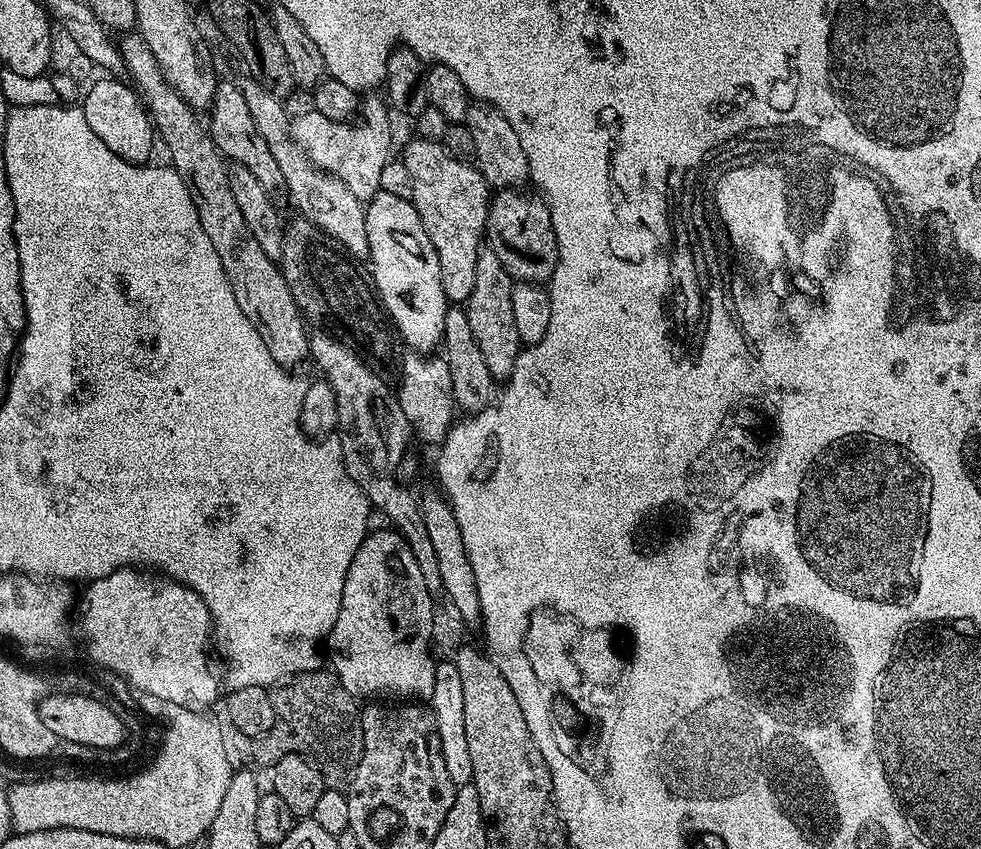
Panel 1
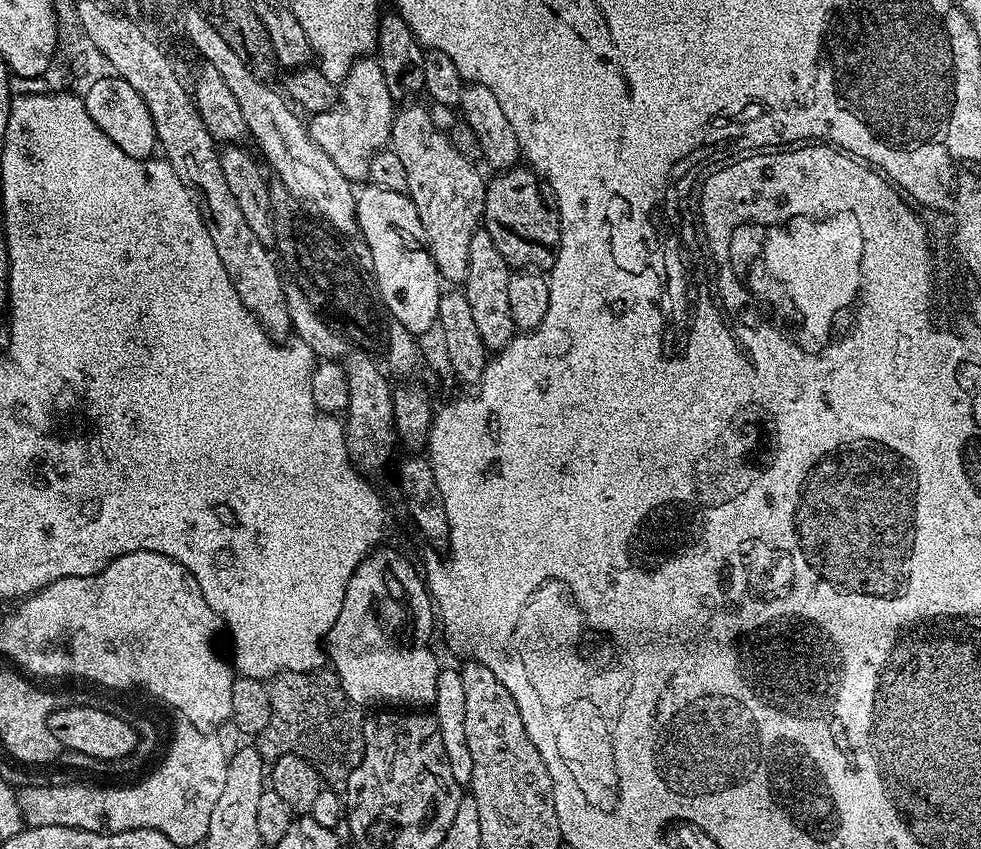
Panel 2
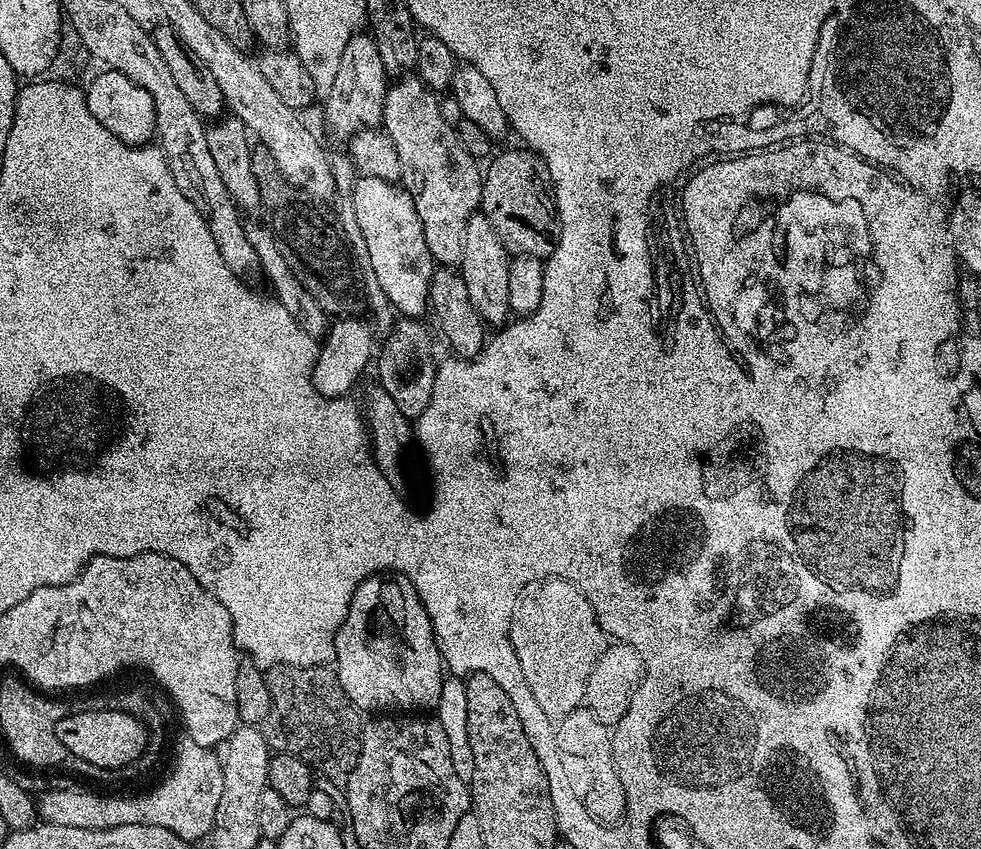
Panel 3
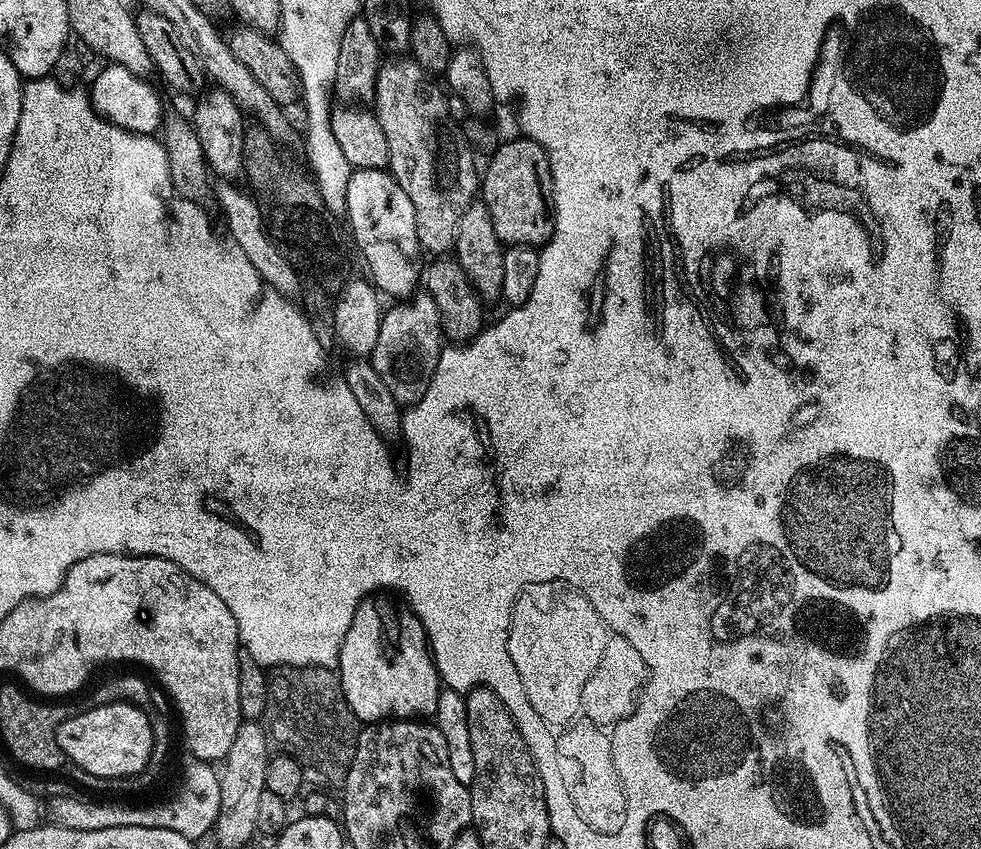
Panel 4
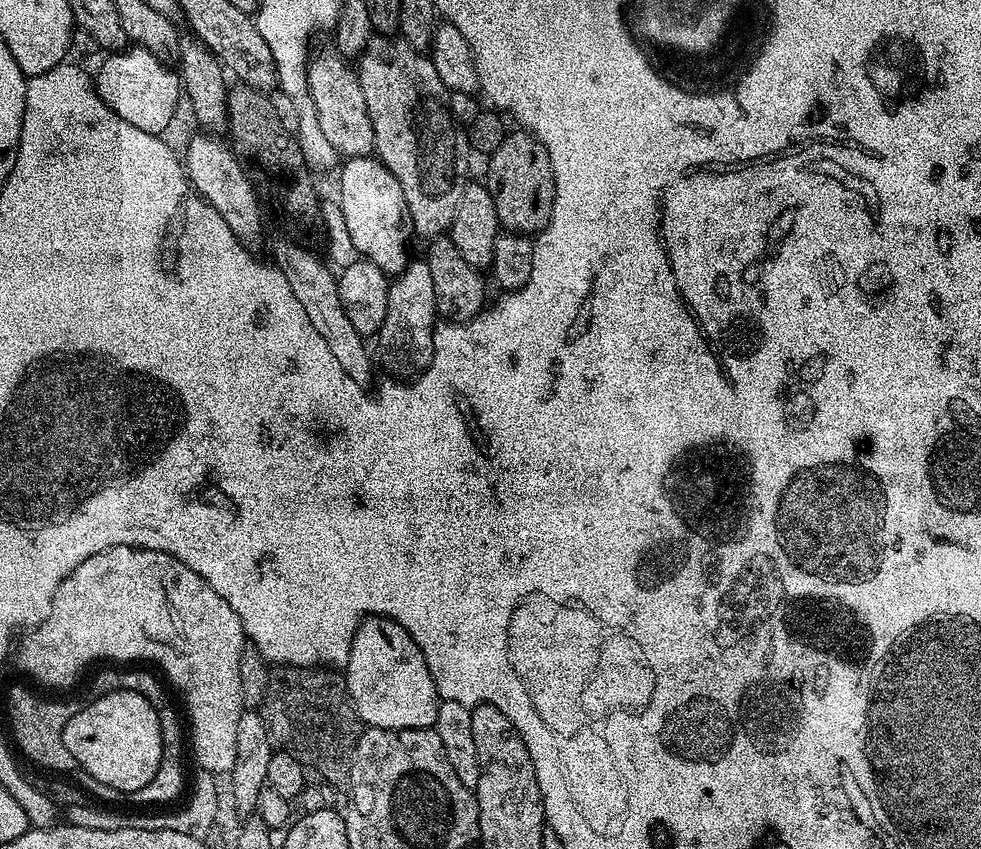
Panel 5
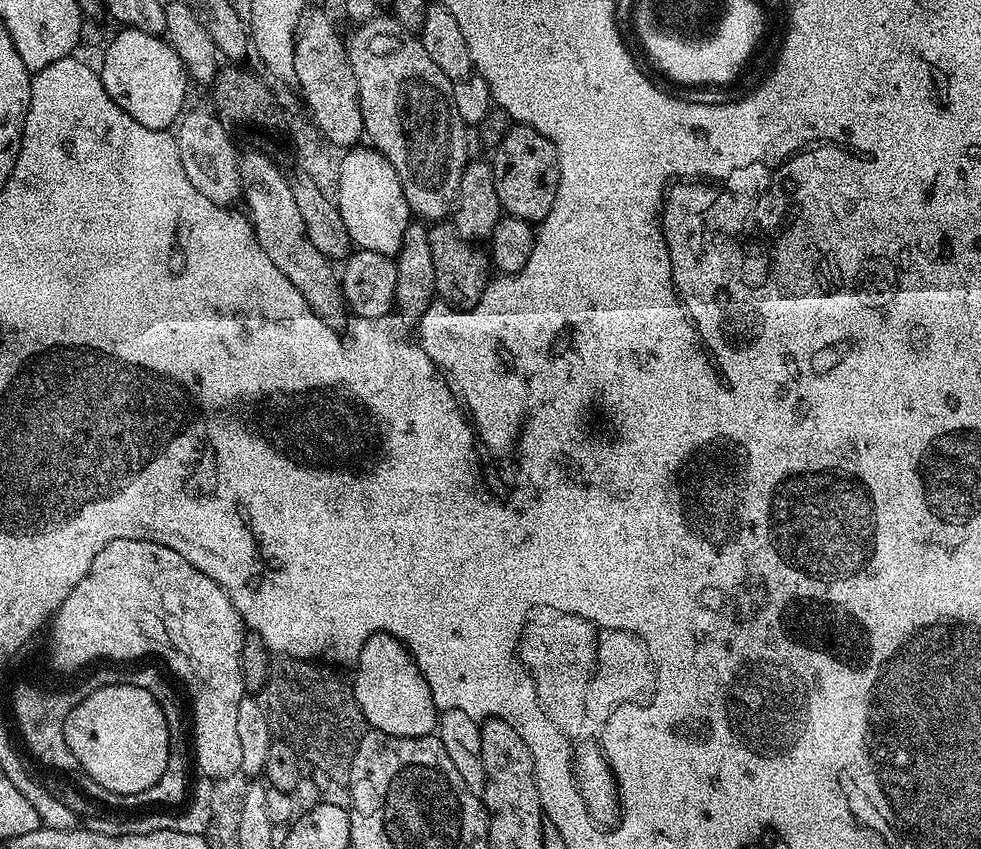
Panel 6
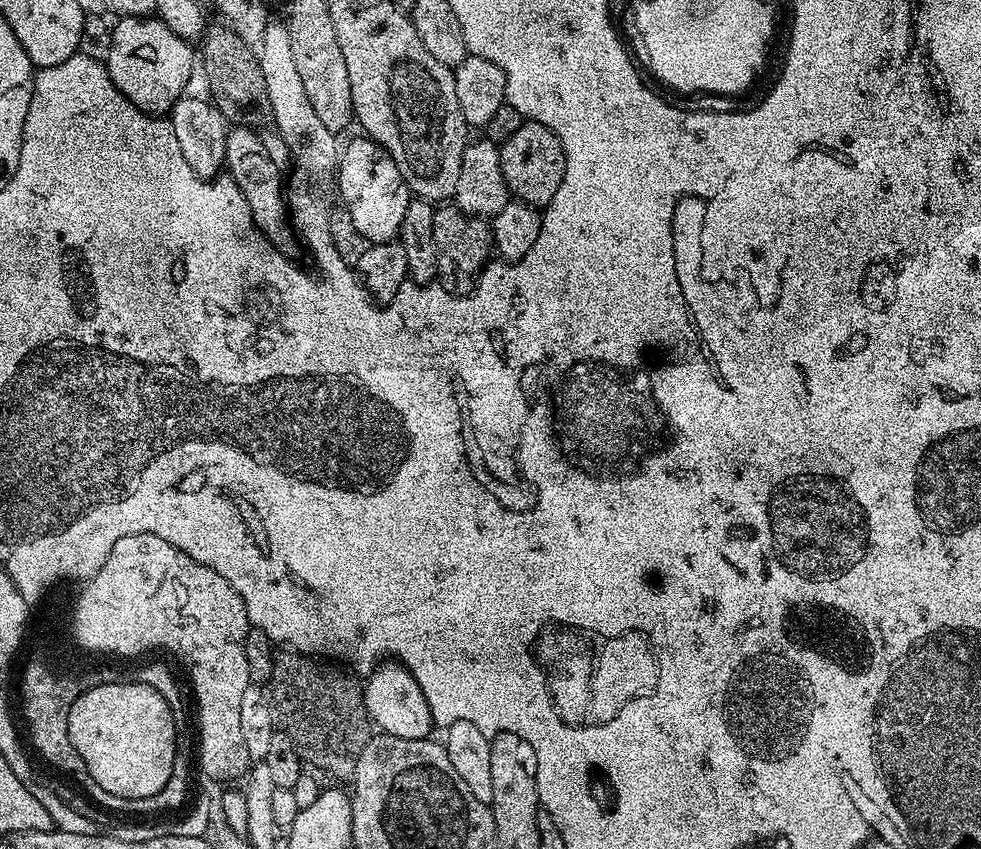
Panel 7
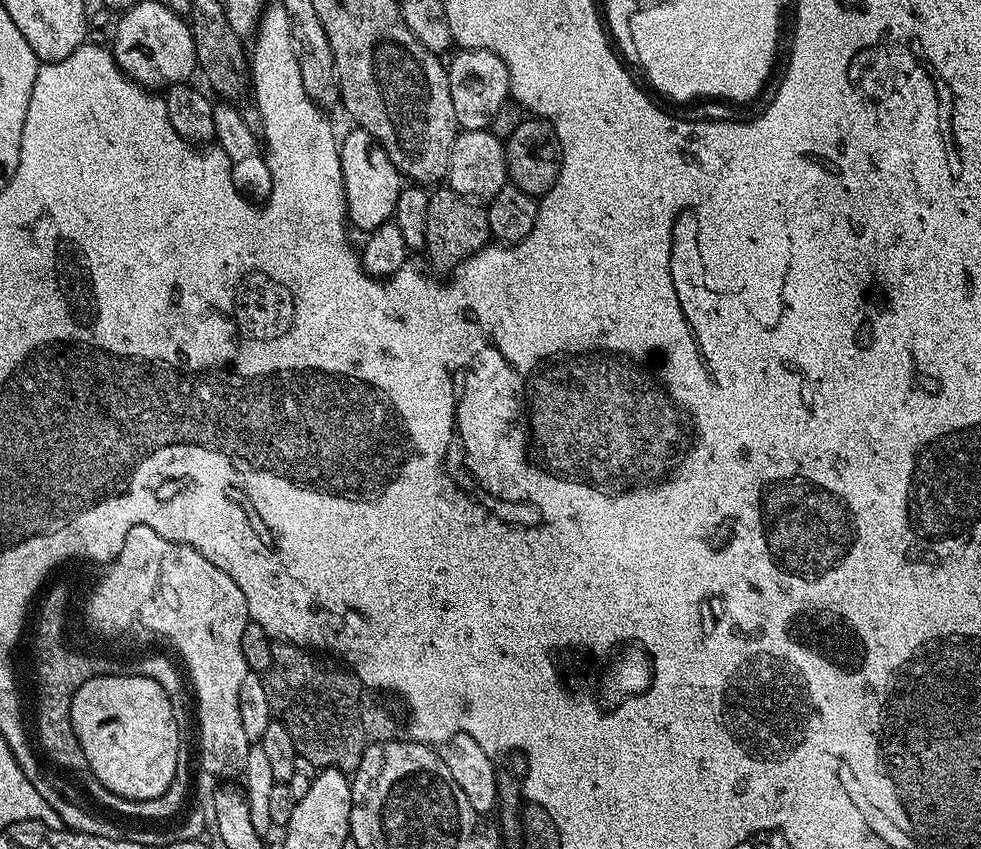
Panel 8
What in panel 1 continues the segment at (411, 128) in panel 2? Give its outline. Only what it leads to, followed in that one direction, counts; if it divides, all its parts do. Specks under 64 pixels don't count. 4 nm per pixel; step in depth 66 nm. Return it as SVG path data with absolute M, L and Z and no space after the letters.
M412 138L404 148L402 159L414 181L412 205L418 210L418 218L422 218L422 226L426 226L426 234L430 234L430 242L434 242L438 254L442 290L453 305L463 305L474 290L476 263L486 240L490 186L479 168L452 157L439 139Z

